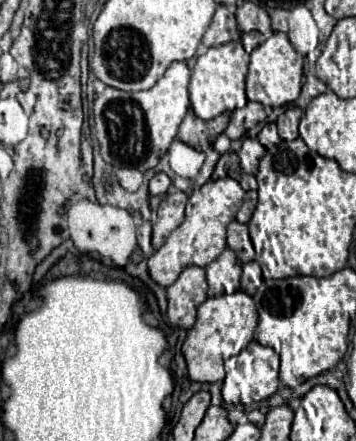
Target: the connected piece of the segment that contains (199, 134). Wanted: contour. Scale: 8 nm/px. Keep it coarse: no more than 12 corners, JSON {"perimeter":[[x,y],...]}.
{"perimeter":[[230,112],[200,120],[184,116],[178,138],[206,152],[226,130]]}

